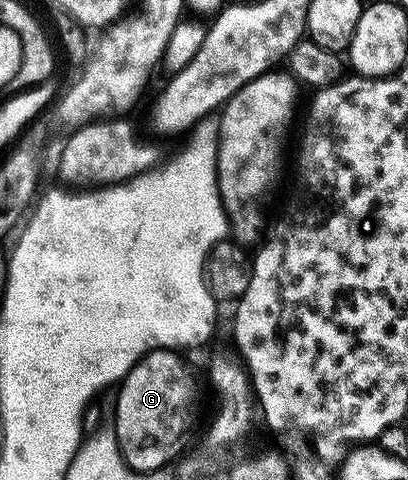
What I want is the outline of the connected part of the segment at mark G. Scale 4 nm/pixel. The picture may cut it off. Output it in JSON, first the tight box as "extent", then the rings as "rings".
{"extent":[112,348,198,461],"rings":[[[157,348],[136,362],[117,385],[118,401],[114,404],[112,431],[118,439],[123,461],[150,460],[153,456],[173,461],[183,451],[186,431],[194,424],[194,403],[198,400],[198,392],[194,389],[193,374],[178,356],[181,355],[177,351]]]}

